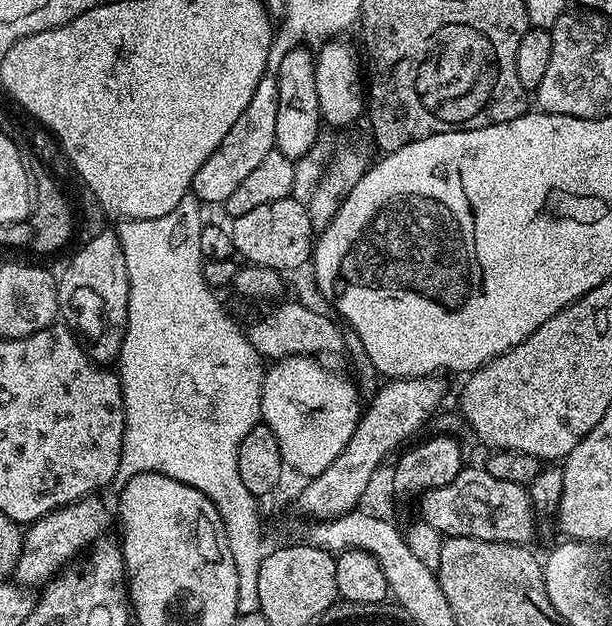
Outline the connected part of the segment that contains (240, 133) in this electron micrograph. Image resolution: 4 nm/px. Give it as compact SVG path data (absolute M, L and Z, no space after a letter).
M267 75L261 77L256 83L256 91L252 91L252 99L248 107L240 114L240 119L232 123L232 131L224 135L220 147L208 155L208 159L196 171L196 175L190 184L190 193L198 198L199 202L207 206L221 206L240 187L241 181L262 162L264 155L274 150L276 139L276 110L280 104L280 91L276 87L276 76Z

